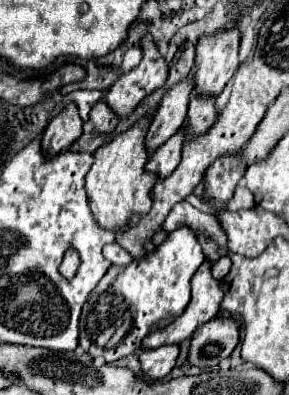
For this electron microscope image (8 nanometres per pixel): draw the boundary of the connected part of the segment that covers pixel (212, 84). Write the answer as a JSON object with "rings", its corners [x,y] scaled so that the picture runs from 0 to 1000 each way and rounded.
{"rings":[[[779,71],[689,96],[668,172],[675,233],[765,238],[772,218],[827,172],[827,101],[834,86],[820,71]]]}

